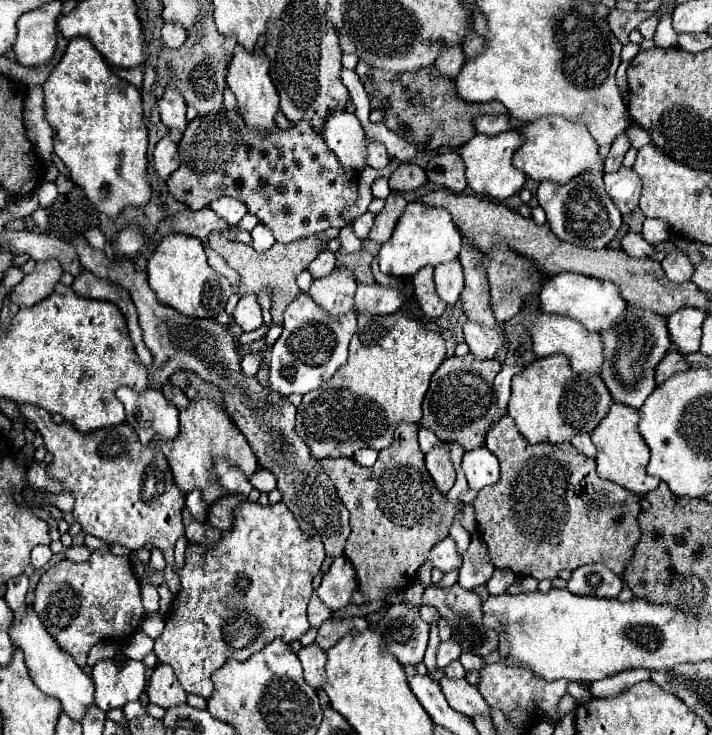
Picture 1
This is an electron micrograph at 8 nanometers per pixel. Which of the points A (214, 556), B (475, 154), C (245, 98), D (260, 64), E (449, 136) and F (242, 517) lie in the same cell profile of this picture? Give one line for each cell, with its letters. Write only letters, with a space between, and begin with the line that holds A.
A F
B
C D
E

